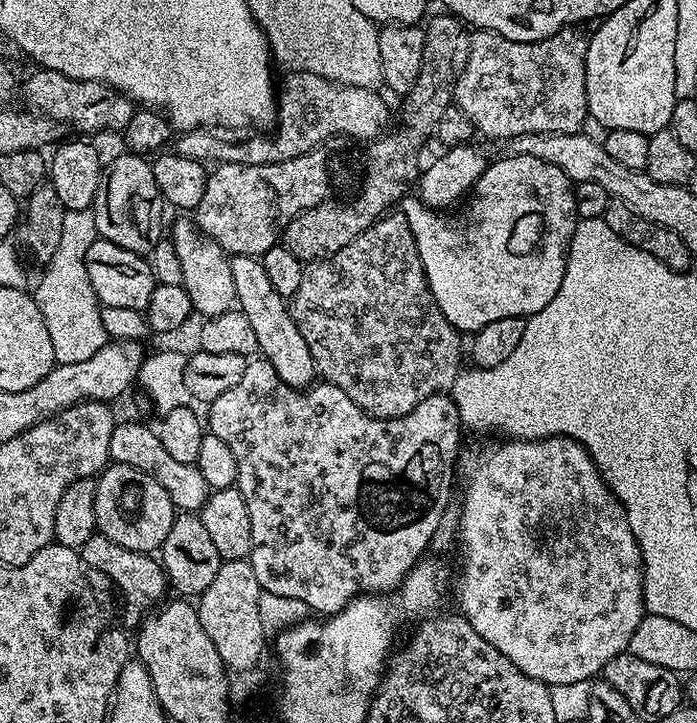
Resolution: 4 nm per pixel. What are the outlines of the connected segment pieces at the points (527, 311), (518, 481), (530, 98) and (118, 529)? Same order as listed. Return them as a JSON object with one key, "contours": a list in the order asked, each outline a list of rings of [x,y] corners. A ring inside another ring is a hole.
{"contours":[[[[504,154],[501,160],[496,160],[493,164],[491,161],[485,167],[484,173],[472,187],[464,206],[464,212],[458,213],[457,216],[448,216],[452,214],[444,210],[428,208],[425,204],[420,203],[420,197],[416,194],[405,196],[398,204],[399,211],[406,218],[410,230],[414,234],[414,242],[418,246],[418,258],[422,262],[428,285],[434,294],[434,302],[438,302],[438,310],[442,310],[442,314],[446,314],[448,321],[461,334],[474,334],[482,326],[486,326],[490,322],[498,322],[498,318],[514,318],[515,316],[527,318],[533,316],[538,310],[542,310],[542,306],[546,306],[546,302],[550,302],[554,298],[554,294],[558,294],[558,286],[562,286],[562,278],[568,269],[568,247],[572,241],[574,230],[578,226],[576,207],[574,206],[573,181],[569,180],[566,174],[562,174],[562,170],[558,170],[558,166],[550,166],[550,162],[542,162],[542,158]]],[[[549,436],[547,440],[514,440],[504,438],[499,441],[501,444],[492,444],[489,448],[484,448],[468,465],[462,468],[462,484],[464,480],[464,501],[460,504],[460,608],[464,619],[470,622],[470,626],[474,626],[474,630],[478,630],[478,634],[482,634],[482,638],[486,638],[486,642],[490,642],[490,646],[494,646],[494,650],[502,650],[502,654],[506,654],[506,658],[510,658],[510,662],[514,662],[514,666],[518,666],[518,670],[522,670],[522,674],[526,674],[530,678],[540,680],[542,683],[553,686],[564,683],[578,683],[583,680],[591,681],[593,678],[599,677],[604,671],[606,662],[610,662],[610,658],[614,658],[618,654],[629,651],[628,643],[634,635],[634,630],[638,629],[638,624],[646,619],[646,609],[644,606],[644,559],[640,553],[638,542],[634,538],[634,534],[630,530],[630,522],[626,522],[626,510],[624,506],[618,502],[618,498],[606,486],[606,482],[600,476],[598,466],[593,462],[592,456],[585,448],[576,440],[571,440],[568,436]]],[[[569,26],[558,30],[553,36],[547,36],[545,40],[535,40],[534,42],[518,42],[510,38],[502,38],[496,32],[485,32],[476,30],[467,37],[466,52],[468,48],[468,57],[463,57],[462,67],[457,71],[456,82],[454,85],[454,104],[460,108],[466,118],[470,118],[470,122],[474,125],[477,133],[482,137],[489,136],[492,140],[501,140],[507,142],[518,138],[522,134],[546,134],[553,132],[554,134],[574,134],[581,131],[585,126],[584,120],[589,119],[588,103],[586,102],[586,50],[588,49],[587,31],[580,26]]],[[[109,463],[95,477],[95,482],[94,518],[99,535],[131,552],[152,554],[160,549],[178,511],[160,483],[134,466],[114,463]]]]}

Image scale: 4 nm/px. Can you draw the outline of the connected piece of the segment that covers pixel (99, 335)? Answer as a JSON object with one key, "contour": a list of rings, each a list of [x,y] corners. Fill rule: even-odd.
{"contour":[[[91,208],[65,211],[58,250],[54,250],[54,258],[43,269],[44,277],[34,291],[34,299],[46,322],[46,330],[50,330],[56,364],[85,362],[110,340],[108,331],[102,326],[102,305],[90,286],[90,274],[86,274],[84,261],[86,250],[90,250],[96,239],[96,223]]]}

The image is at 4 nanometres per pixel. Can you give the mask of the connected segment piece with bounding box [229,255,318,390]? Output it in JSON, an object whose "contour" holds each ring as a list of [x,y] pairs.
{"contour":[[[233,255],[229,259],[230,275],[234,278],[236,304],[241,312],[250,318],[250,327],[258,338],[258,352],[263,359],[278,370],[278,378],[292,388],[305,389],[317,379],[316,363],[306,346],[306,338],[294,326],[294,318],[289,301],[270,282],[264,269],[263,259],[254,256]]]}

